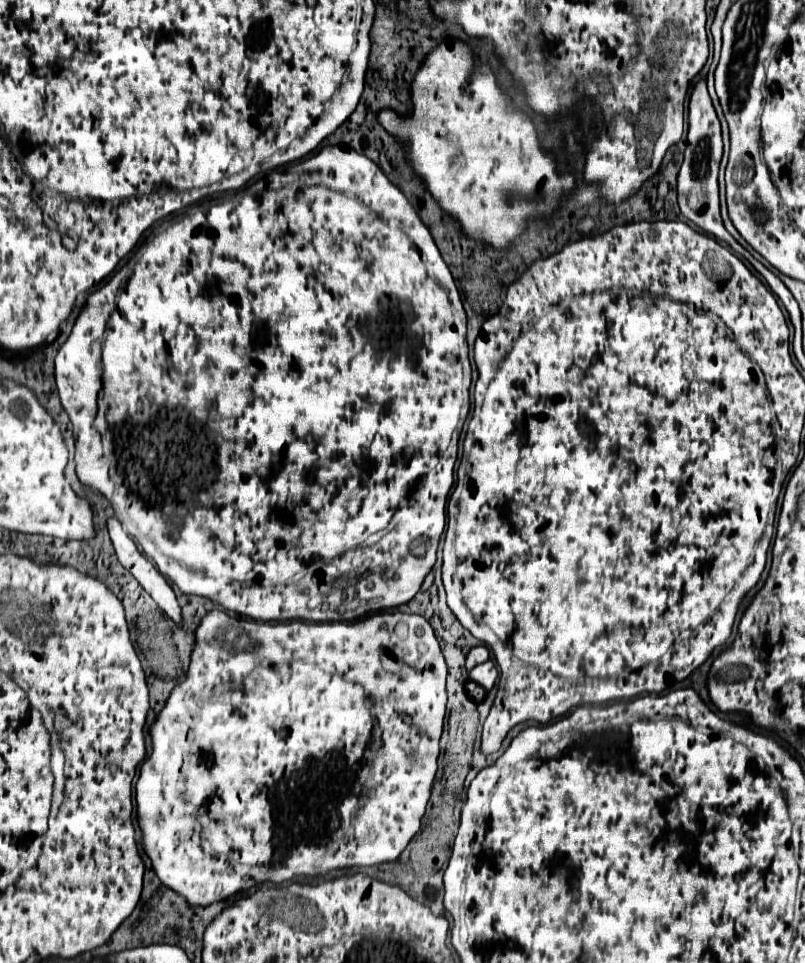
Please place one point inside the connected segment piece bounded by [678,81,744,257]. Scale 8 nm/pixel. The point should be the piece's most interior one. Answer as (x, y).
(698, 179)

